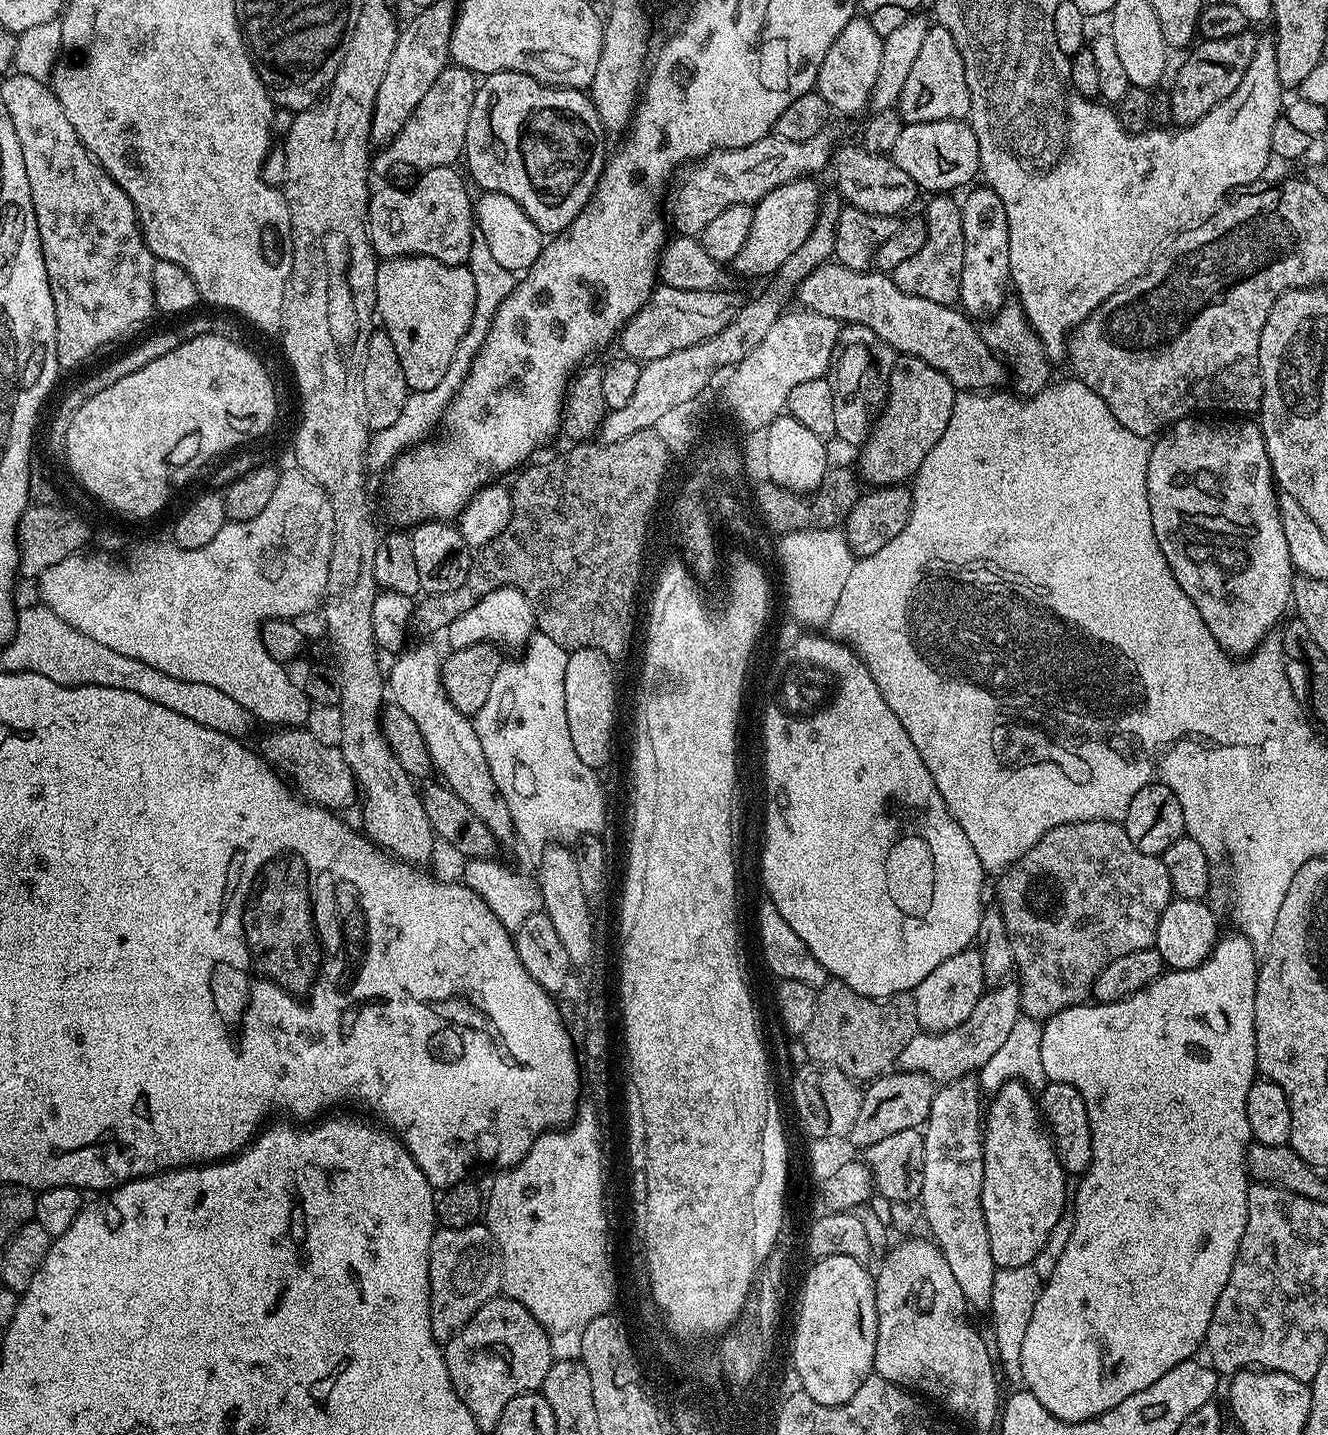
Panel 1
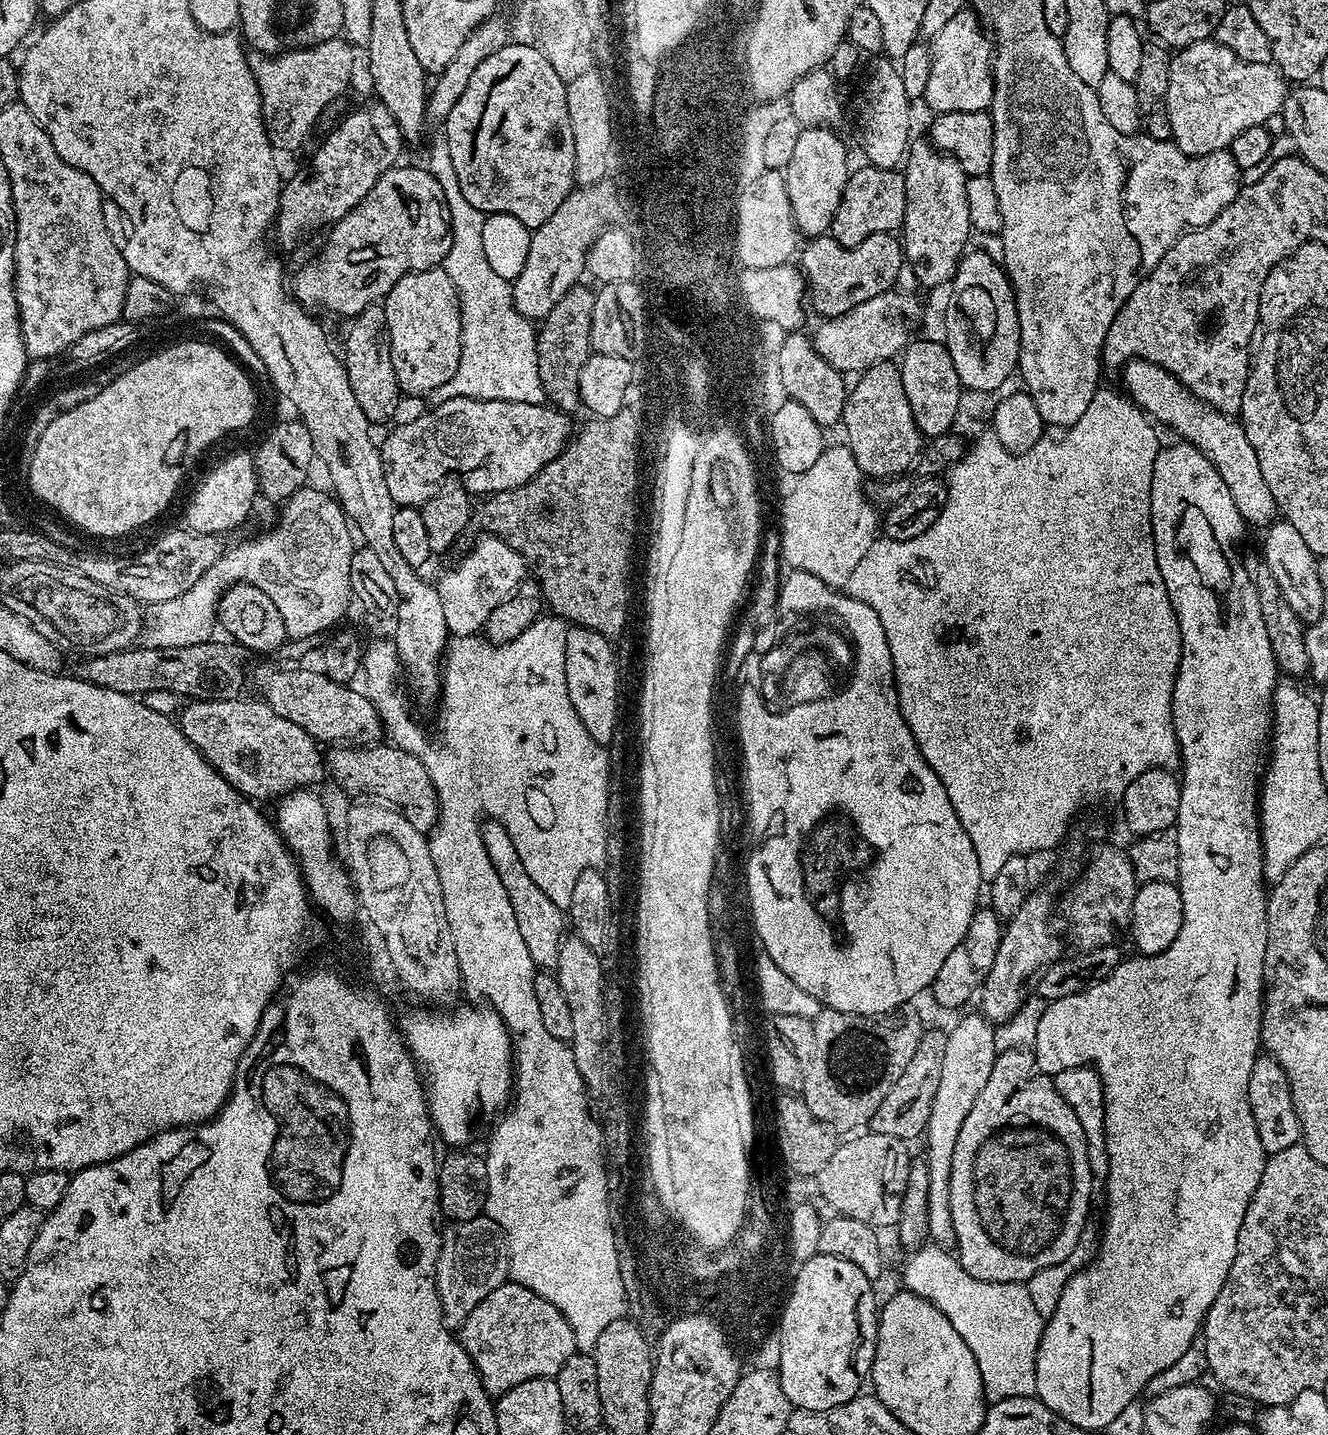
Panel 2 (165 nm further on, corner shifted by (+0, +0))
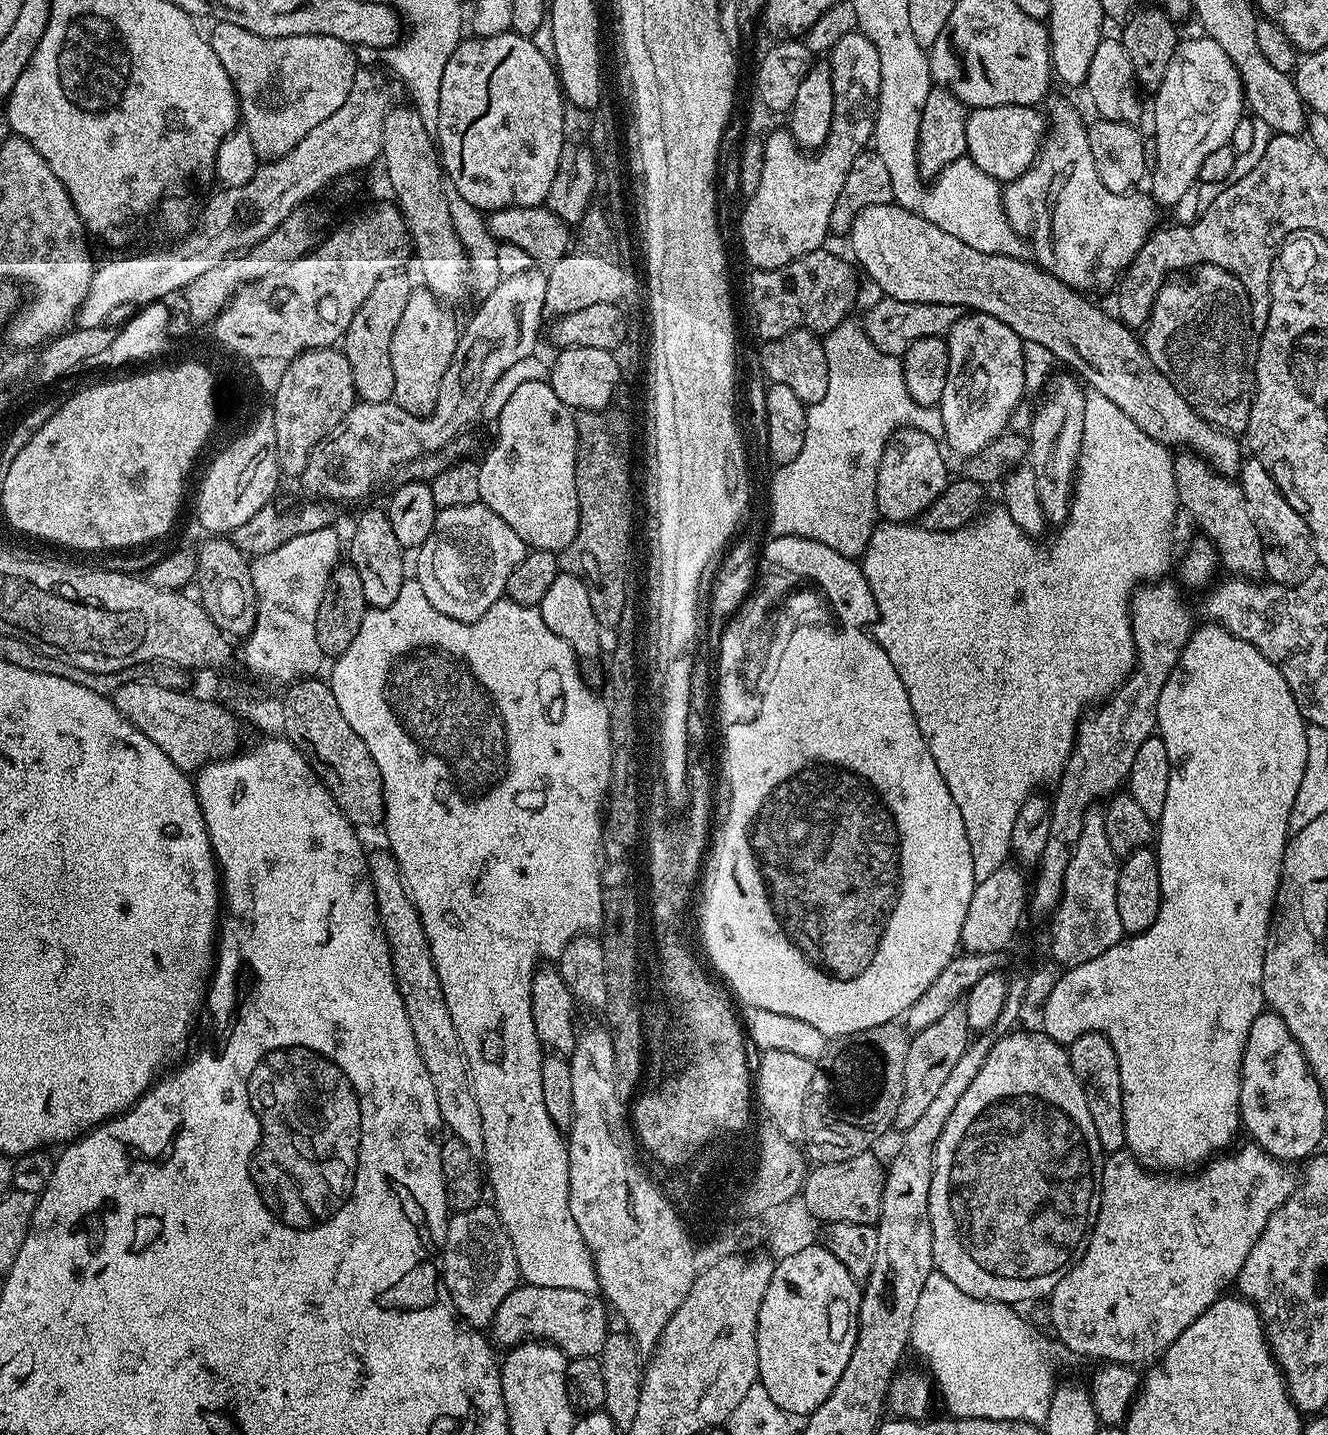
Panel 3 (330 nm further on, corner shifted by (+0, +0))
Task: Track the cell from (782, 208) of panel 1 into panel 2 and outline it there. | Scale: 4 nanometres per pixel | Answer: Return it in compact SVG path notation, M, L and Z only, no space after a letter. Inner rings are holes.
M801 127L794 154L782 169L786 194L792 203L792 218L797 233L804 238L823 236L831 229L832 219L838 210L838 202L842 202L850 175L848 148L834 133L831 127Z

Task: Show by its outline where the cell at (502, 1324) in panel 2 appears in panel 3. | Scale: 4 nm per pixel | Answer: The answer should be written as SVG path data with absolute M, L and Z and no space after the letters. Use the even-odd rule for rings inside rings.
M524 1282L506 1296L502 1306L498 1306L490 1325L490 1336L497 1345L543 1342L561 1348L569 1358L599 1357L610 1335L608 1314L604 1308L606 1309L605 1301L590 1292L534 1286Z

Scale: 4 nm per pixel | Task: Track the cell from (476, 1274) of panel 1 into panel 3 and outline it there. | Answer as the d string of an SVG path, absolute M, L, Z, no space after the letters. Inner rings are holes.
M481 1206L457 1212L448 1221L442 1249L444 1285L456 1312L474 1329L489 1327L502 1302L521 1283L518 1258L495 1207Z

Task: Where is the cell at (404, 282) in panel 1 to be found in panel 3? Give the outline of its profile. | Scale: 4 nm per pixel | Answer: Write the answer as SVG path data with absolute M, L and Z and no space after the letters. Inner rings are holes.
M423 286L417 287L410 294L410 302L406 302L406 310L390 342L390 358L394 362L394 403L415 416L428 416L436 409L442 378L459 342L461 333L448 308L451 307L433 292Z

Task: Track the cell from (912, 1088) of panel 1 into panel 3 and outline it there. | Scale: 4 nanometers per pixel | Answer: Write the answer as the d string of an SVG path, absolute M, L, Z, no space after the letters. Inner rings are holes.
M963 1003L950 1006L938 1022L930 1022L926 1030L915 1033L908 1041L908 1057L906 1058L906 1070L904 1071L904 1085L902 1086L902 1102L898 1102L898 1114L895 1127L905 1130L914 1126L914 1122L922 1117L922 1114L933 1104L941 1089L949 1077L951 1070L957 1065L970 1043L970 1029L968 1018Z

